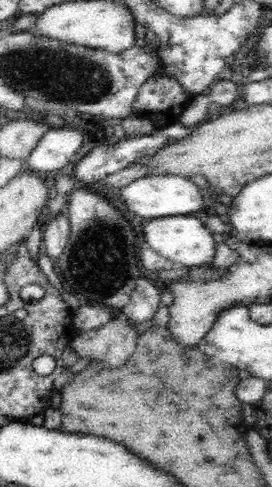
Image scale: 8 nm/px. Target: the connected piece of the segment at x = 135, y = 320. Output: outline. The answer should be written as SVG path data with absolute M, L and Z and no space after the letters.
M145 274L137 280L122 313L135 325L153 320L159 308L160 295L153 278Z

